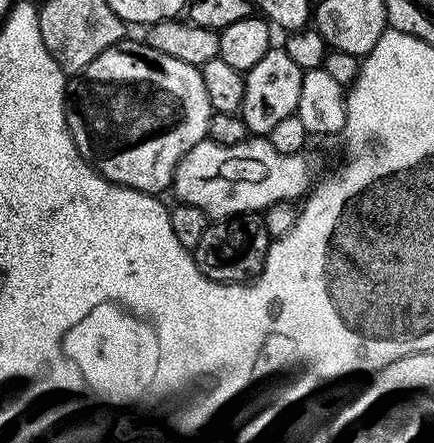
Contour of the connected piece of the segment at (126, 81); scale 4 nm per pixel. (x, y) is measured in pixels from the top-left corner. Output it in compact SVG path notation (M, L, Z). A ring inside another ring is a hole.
M121 42L106 49L90 66L67 81L64 93L64 113L74 146L86 163L92 165L107 180L139 192L164 194L172 186L172 176L178 162L191 148L208 135L213 111L199 68L182 62L170 54L154 50L147 42Z

